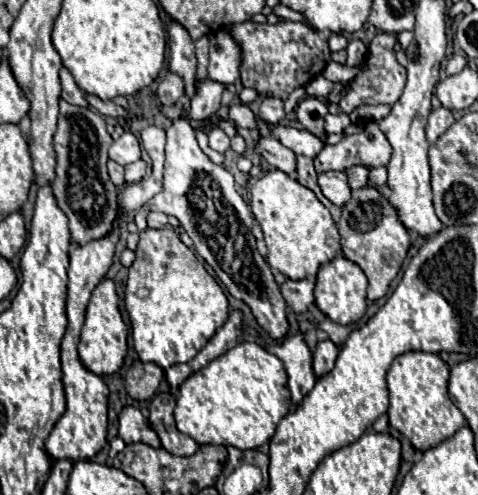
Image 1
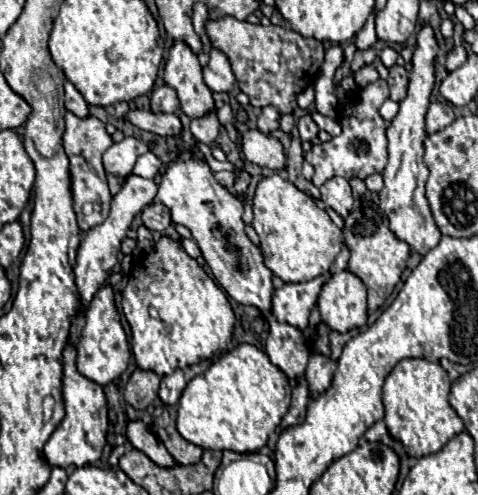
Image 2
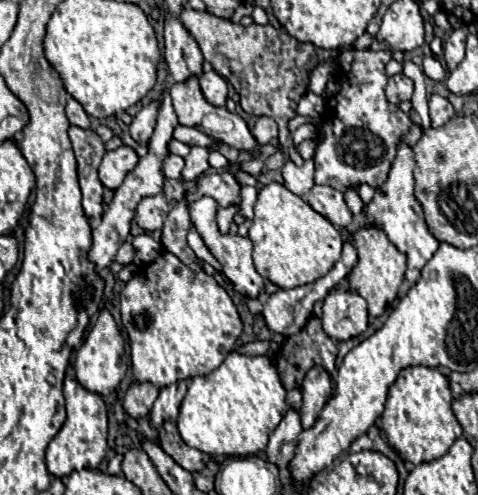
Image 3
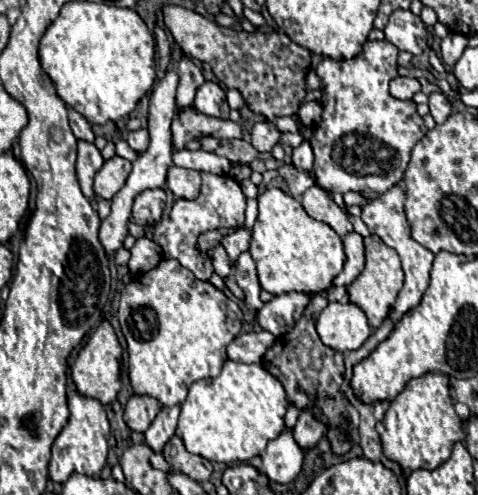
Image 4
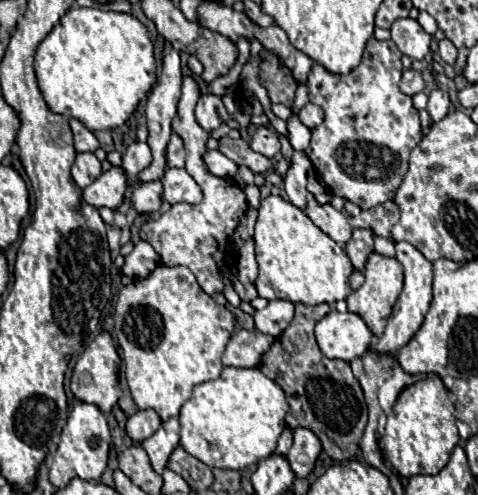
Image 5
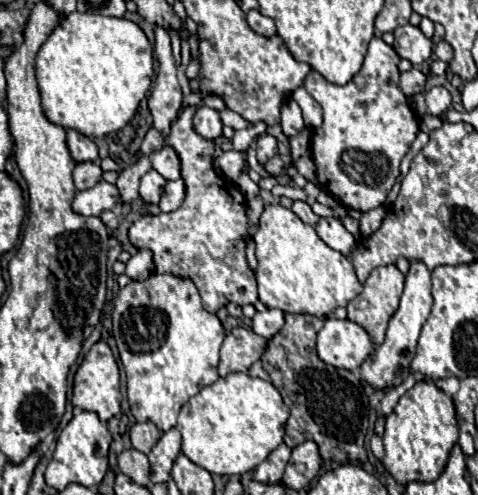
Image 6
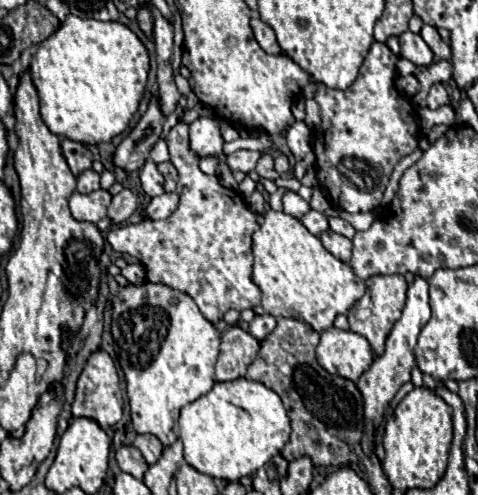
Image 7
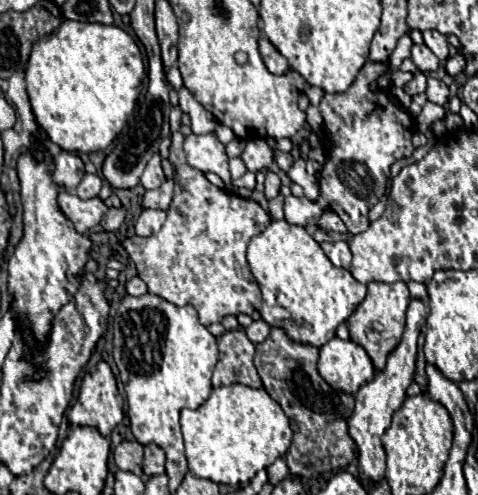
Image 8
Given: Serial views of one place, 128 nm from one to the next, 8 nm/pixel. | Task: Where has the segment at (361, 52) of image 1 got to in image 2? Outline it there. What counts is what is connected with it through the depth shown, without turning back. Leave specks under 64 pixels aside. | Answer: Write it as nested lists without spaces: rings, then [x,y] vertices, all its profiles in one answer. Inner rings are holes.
[[[374,14],[368,18],[368,22],[364,24],[364,28],[356,34],[354,38],[354,46],[358,50],[366,50],[366,48],[372,48],[376,42],[376,30],[374,30]]]

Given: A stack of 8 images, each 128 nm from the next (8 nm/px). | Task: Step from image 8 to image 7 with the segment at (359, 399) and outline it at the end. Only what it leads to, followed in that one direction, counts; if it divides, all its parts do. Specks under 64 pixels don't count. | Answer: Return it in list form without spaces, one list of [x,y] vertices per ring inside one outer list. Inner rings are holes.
[[[416,276],[414,282],[408,286],[406,292],[406,306],[402,308],[402,316],[396,320],[394,328],[390,330],[386,338],[386,350],[382,356],[378,356],[370,368],[358,378],[358,388],[364,396],[364,418],[370,420],[374,426],[380,424],[384,410],[388,408],[394,394],[400,390],[404,382],[410,382],[410,370],[416,364],[414,362],[414,346],[418,340],[420,330],[430,320],[430,304],[428,304],[428,280],[422,276]]]

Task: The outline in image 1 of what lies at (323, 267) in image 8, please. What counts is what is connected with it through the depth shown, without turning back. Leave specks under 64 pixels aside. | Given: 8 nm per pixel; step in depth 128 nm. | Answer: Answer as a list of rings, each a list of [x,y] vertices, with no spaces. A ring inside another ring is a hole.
[[[270,170],[252,184],[250,208],[264,232],[270,268],[280,270],[286,278],[302,280],[316,276],[318,268],[330,262],[340,250],[338,226],[328,208],[310,188],[292,180],[282,170]]]

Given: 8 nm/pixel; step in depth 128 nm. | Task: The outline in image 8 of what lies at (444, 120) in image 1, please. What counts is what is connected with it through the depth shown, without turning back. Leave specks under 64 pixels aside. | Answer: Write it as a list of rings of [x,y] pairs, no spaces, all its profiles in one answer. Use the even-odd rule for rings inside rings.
[[[430,76],[430,78],[428,78],[426,96],[428,96],[428,100],[430,100],[430,102],[444,106],[444,104],[448,102],[448,86],[446,86],[442,80],[438,80],[438,78],[432,78],[432,76]]]

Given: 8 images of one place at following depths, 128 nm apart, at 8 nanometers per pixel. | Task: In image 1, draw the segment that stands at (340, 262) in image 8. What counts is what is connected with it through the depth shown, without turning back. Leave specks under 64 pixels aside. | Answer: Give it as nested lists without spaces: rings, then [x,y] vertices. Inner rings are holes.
[[[322,172],[318,176],[318,184],[322,194],[336,206],[344,206],[350,196],[350,186],[346,180],[346,172]]]

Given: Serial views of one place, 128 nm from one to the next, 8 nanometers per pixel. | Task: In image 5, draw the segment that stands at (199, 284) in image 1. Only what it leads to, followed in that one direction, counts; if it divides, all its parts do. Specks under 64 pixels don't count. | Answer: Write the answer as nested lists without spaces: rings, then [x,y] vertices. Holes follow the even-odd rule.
[[[158,266],[144,280],[124,286],[116,302],[116,338],[122,346],[126,380],[138,408],[154,408],[162,420],[176,416],[180,406],[190,398],[192,388],[204,380],[216,380],[222,372],[222,354],[234,332],[234,314],[216,304],[196,282],[196,276],[186,266]]]

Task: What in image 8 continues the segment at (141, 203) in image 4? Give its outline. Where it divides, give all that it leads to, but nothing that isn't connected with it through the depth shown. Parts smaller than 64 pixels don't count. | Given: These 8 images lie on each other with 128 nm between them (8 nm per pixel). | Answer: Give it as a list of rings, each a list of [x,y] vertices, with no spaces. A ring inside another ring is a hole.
[[[154,154],[150,158],[150,162],[146,164],[142,176],[140,176],[140,184],[146,188],[146,190],[152,190],[152,188],[158,188],[162,182],[164,182],[164,172],[162,172],[162,166],[160,166],[160,154]]]

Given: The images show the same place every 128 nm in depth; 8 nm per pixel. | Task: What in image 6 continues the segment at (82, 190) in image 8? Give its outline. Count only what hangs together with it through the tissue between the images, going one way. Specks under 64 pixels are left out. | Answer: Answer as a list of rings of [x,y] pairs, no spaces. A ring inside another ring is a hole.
[[[80,162],[80,164],[76,164],[72,176],[74,176],[76,188],[78,190],[86,190],[86,188],[92,188],[100,180],[102,170],[94,162]]]

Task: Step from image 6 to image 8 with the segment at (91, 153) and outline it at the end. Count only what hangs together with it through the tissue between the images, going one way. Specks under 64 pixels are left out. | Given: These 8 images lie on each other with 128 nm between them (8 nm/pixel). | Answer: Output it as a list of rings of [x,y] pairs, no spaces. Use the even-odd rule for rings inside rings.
[[[62,150],[54,156],[54,164],[56,164],[54,182],[64,190],[74,190],[80,184],[82,176],[86,174],[82,158],[78,154],[72,154],[66,150]]]

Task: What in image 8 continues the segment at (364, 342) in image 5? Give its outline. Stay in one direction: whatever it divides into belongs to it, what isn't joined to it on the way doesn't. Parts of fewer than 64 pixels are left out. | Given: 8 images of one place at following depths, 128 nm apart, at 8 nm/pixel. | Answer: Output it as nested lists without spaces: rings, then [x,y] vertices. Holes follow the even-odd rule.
[[[334,336],[320,348],[318,372],[332,388],[354,394],[364,380],[372,380],[374,364],[360,344]]]

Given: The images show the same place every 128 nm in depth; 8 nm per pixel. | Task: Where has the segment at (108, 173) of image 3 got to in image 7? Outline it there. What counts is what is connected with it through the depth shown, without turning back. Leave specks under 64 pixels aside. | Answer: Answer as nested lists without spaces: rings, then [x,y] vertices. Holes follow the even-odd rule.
[[[100,188],[90,194],[80,194],[74,192],[70,196],[70,212],[76,220],[88,220],[88,222],[98,222],[106,216],[106,210],[110,206],[110,192]]]

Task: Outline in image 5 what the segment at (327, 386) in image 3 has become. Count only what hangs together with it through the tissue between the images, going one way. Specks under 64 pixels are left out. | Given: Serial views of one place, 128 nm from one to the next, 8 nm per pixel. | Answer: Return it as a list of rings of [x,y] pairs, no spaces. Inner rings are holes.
[[[308,428],[294,430],[294,444],[288,450],[288,460],[298,478],[304,478],[314,468],[314,462],[316,462],[320,450],[322,450],[320,440],[312,430],[308,430]]]

